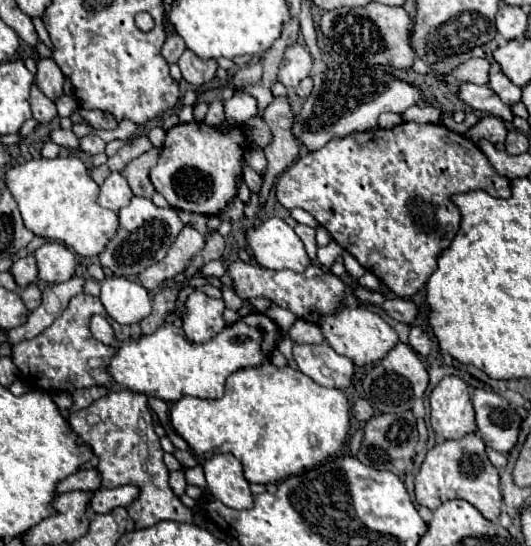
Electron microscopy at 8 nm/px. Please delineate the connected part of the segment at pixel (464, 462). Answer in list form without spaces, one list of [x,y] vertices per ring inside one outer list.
[[[469,433],[459,441],[443,441],[429,449],[415,477],[415,499],[419,505],[429,509],[437,509],[449,499],[465,499],[473,507],[477,507],[485,519],[497,521],[503,503],[499,489],[499,473],[487,459],[481,439],[475,433]]]

